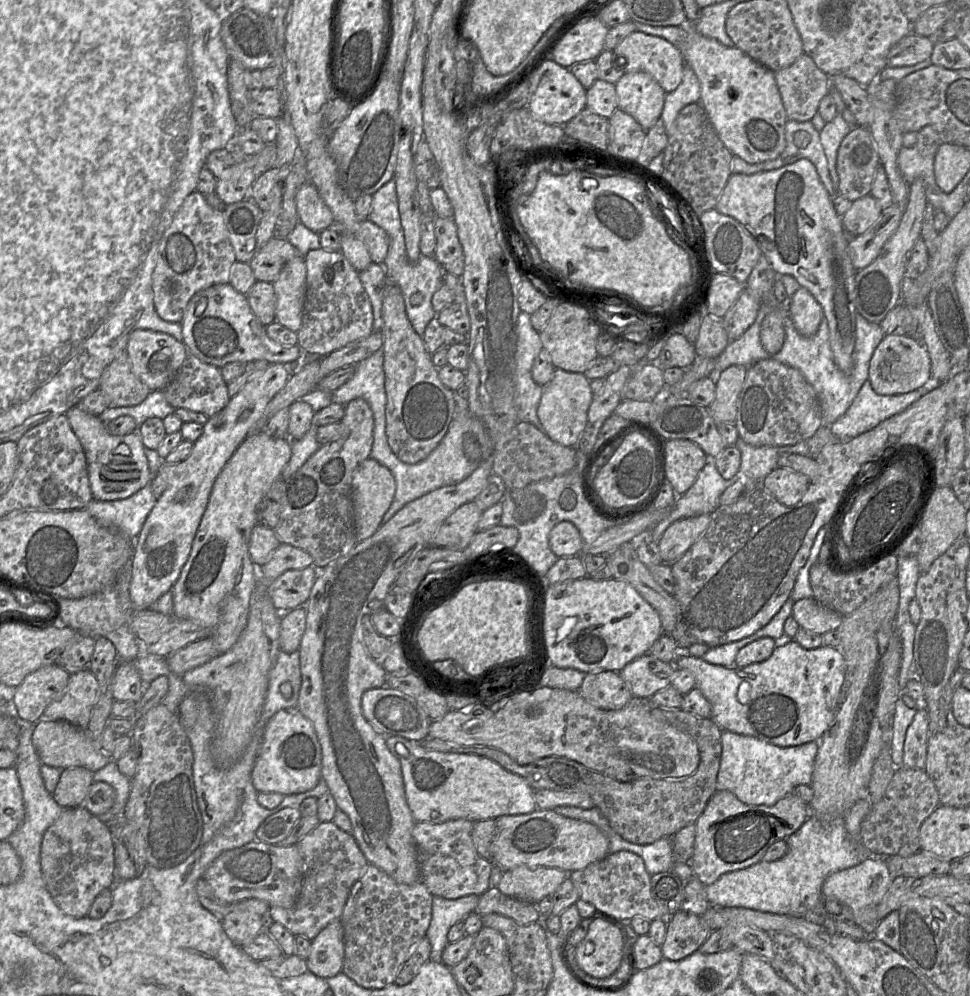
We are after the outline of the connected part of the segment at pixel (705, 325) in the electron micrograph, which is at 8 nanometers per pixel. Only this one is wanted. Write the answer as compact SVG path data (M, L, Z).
M708 313L705 314L701 322L698 338L694 344L697 356L716 359L730 343L721 320Z

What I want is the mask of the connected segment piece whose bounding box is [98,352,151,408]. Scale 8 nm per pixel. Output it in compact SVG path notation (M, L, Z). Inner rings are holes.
M126 352L104 369L98 389L105 397L108 408L138 405L151 392L132 372Z

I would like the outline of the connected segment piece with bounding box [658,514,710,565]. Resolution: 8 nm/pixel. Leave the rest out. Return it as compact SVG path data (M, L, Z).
M708 514L673 522L658 541L662 563L671 565L681 558L705 532L709 523Z

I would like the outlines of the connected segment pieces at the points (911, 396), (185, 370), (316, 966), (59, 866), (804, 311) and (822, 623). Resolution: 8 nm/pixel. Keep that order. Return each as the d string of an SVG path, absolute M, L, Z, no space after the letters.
M867 379L846 413L830 426L831 432L838 440L850 440L855 438L860 434L872 430L886 419L900 413L919 400L926 392L929 392L929 387L927 391L925 387L922 387L905 394L889 396L879 395L874 391L869 379Z
M188 353L173 380L162 390L168 403L174 408L184 408L203 413L209 418L220 412L229 402L227 383L221 370Z
M335 920L311 940L305 960L308 971L321 978L329 978L342 971L344 957L344 928L341 920Z
M85 807L65 808L59 819L44 833L41 844L41 870L46 887L57 906L68 916L88 916L95 898L115 884L115 843L109 826Z
M800 287L789 298L788 314L797 331L805 337L814 336L824 318L821 305L804 287Z
M804 598L794 603L791 616L800 628L823 635L837 630L843 617L835 611L821 605L813 598Z

